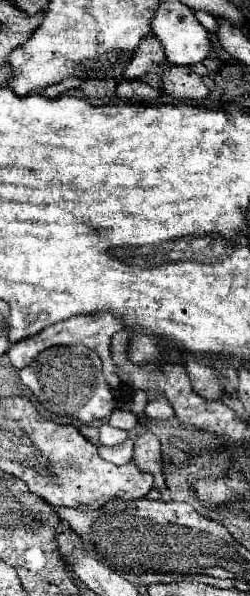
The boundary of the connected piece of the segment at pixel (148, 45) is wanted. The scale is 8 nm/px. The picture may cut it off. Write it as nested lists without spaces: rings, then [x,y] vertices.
[[[147,35],[139,43],[135,57],[131,59],[129,67],[125,69],[125,79],[127,81],[141,81],[153,67],[161,67],[165,63],[167,63],[167,59],[165,59],[161,43],[155,39],[155,35]]]

